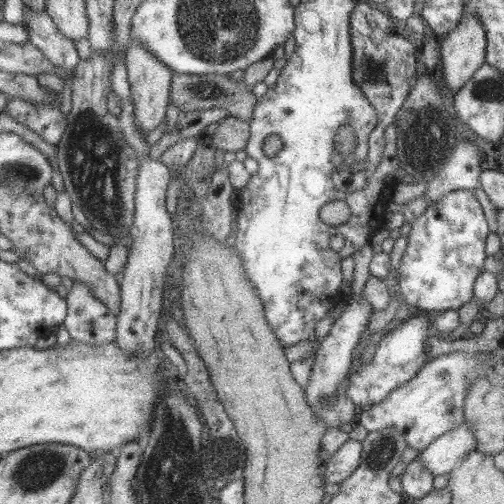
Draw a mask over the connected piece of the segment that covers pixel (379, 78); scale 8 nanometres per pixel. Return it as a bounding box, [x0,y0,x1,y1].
[349,2,415,126]

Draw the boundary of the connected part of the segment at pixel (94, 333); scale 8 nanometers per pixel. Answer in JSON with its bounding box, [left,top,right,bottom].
[62,281,116,346]

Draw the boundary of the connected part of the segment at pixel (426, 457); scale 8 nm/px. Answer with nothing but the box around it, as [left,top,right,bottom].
[417,423,476,477]

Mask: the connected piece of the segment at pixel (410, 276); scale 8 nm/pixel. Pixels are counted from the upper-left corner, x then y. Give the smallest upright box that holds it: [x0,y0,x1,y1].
[399,190,489,313]

